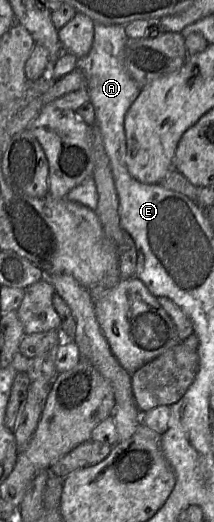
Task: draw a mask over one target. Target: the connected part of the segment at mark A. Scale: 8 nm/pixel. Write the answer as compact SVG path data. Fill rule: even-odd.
M94 23L91 50L86 56L77 58L76 63L76 69L81 71L87 79L87 90L95 109L95 125L99 129L109 161L114 156L118 158L118 151L121 151L121 121L125 122L126 113L141 90L129 76L124 65L123 55L127 39L124 25Z

